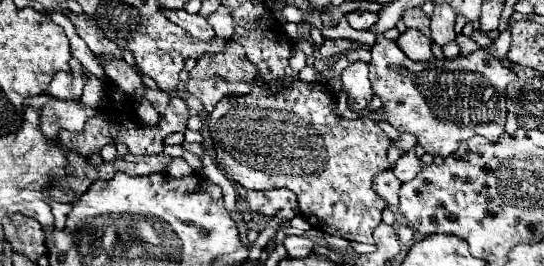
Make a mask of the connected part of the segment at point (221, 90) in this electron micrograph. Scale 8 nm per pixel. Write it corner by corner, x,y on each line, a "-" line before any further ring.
219,76
207,80
190,78
187,82
188,91
200,98
206,112
212,112
215,105
226,96
240,96
250,93
253,85
245,82
228,82

